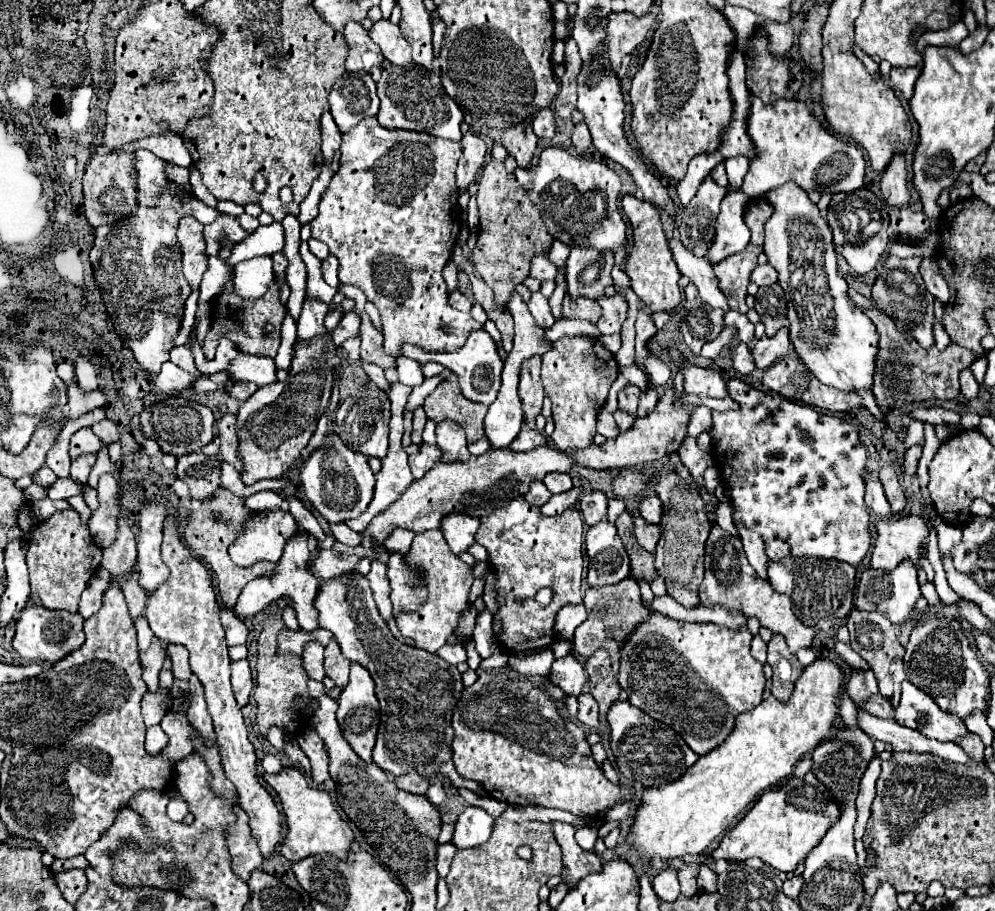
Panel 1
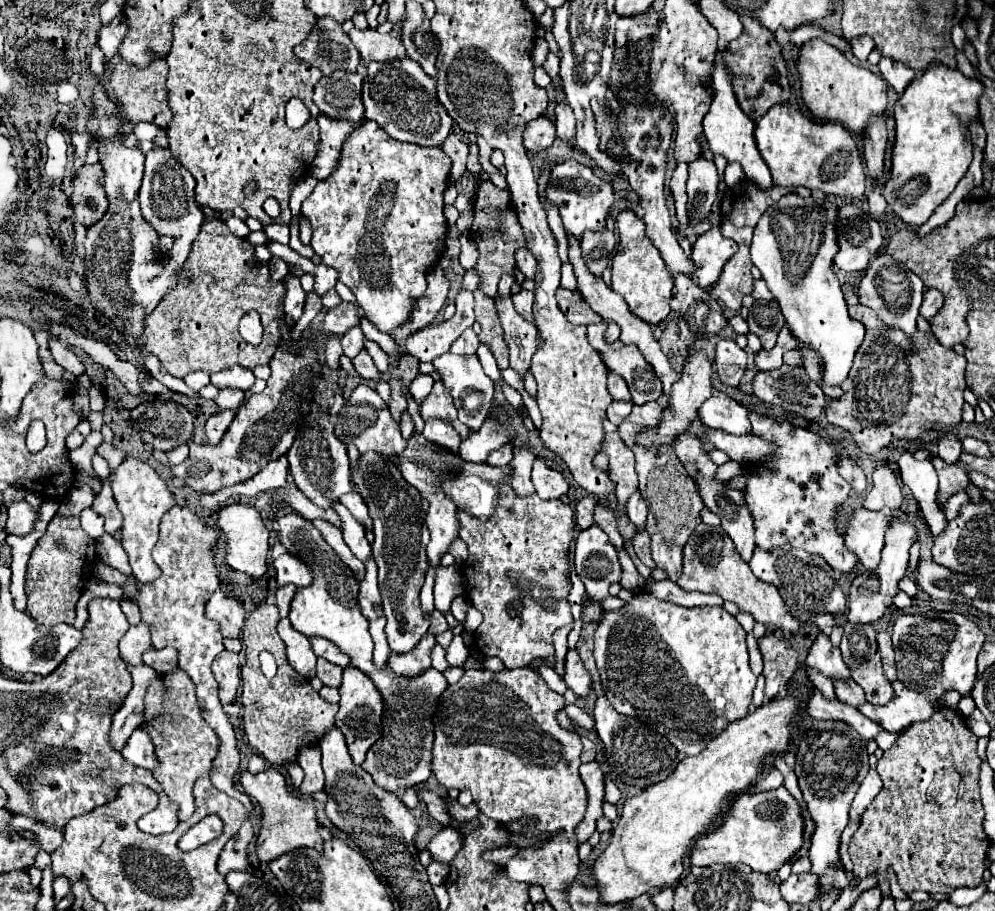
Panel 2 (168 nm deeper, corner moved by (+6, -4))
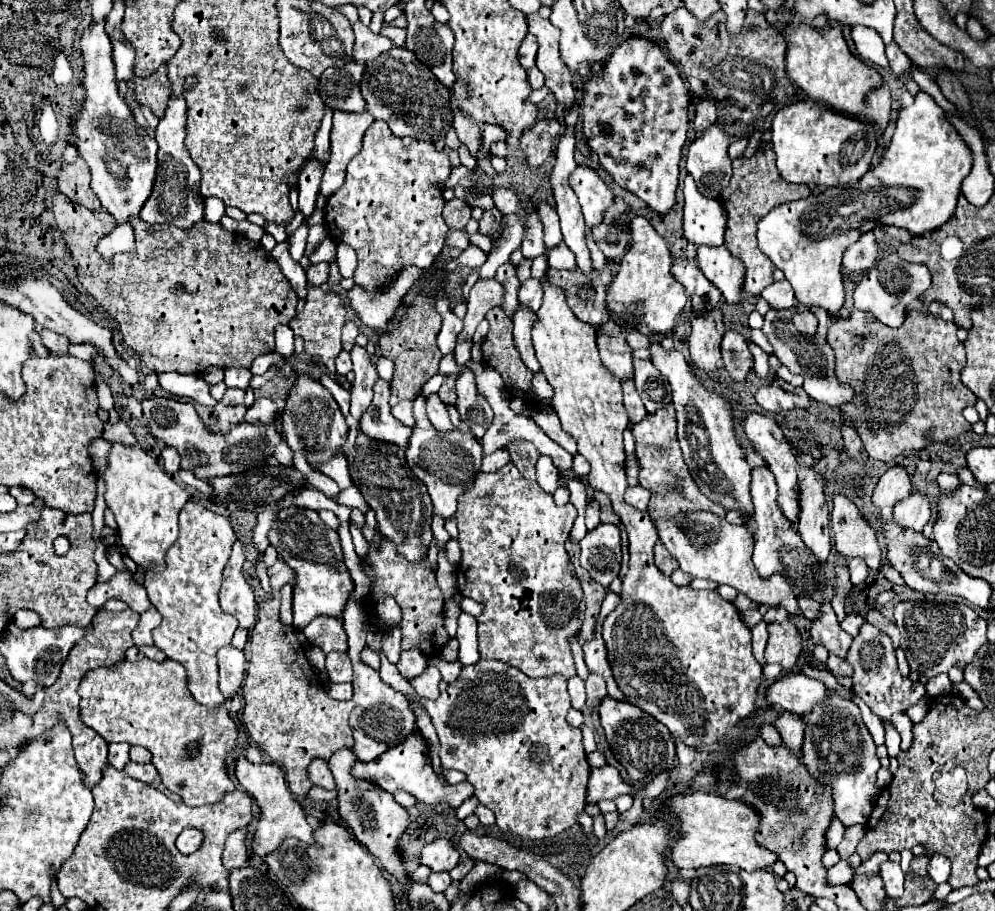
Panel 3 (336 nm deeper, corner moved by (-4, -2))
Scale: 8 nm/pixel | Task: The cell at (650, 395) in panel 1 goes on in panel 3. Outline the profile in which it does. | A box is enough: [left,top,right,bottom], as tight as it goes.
[633,403,727,517]

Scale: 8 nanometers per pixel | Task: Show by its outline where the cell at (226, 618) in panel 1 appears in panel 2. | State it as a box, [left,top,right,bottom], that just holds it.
[205,583,245,637]

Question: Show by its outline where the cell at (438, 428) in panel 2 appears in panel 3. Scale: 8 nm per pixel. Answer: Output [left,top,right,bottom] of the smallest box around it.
[427,395,455,431]

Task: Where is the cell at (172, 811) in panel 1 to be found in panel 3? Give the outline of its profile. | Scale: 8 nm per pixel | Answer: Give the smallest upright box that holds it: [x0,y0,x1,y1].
[79,659,239,807]

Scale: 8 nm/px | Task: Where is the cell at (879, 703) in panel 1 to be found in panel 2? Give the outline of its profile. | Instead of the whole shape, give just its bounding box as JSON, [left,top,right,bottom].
[833,679,865,707]

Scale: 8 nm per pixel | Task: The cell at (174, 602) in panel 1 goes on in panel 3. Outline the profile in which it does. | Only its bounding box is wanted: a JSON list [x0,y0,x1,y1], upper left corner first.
[143,501,237,709]

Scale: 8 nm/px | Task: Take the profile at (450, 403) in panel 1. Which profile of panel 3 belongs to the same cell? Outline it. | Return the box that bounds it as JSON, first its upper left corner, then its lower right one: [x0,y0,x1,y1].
[439,375,457,405]

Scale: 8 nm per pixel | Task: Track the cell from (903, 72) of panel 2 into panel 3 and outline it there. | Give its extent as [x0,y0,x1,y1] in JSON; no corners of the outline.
[887,43,911,77]

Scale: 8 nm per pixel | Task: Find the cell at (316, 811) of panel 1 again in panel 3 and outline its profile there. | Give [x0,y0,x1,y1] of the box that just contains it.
[237,757,313,857]

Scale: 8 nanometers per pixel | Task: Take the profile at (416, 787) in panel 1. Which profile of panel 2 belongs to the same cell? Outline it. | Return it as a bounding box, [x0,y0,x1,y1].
[423,791,453,827]

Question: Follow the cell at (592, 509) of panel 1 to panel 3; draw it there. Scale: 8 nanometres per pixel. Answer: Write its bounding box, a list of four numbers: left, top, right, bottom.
[585,499,599,529]

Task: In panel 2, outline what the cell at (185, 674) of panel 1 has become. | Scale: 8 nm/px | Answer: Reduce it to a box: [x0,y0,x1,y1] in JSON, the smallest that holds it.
[143,647,177,673]

